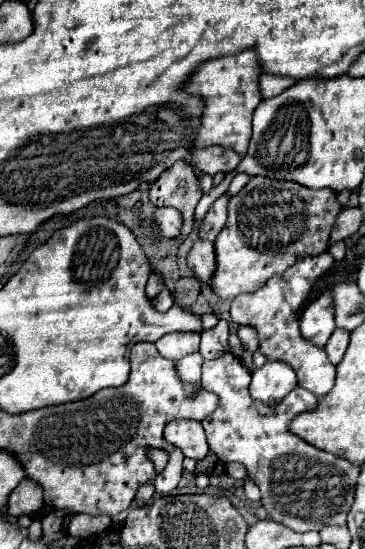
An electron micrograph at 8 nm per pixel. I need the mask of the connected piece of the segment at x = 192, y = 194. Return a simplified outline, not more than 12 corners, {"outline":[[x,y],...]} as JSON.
{"outline":[[184,160],[150,186],[154,206],[182,214],[178,246],[194,228],[202,192],[194,168]]}

